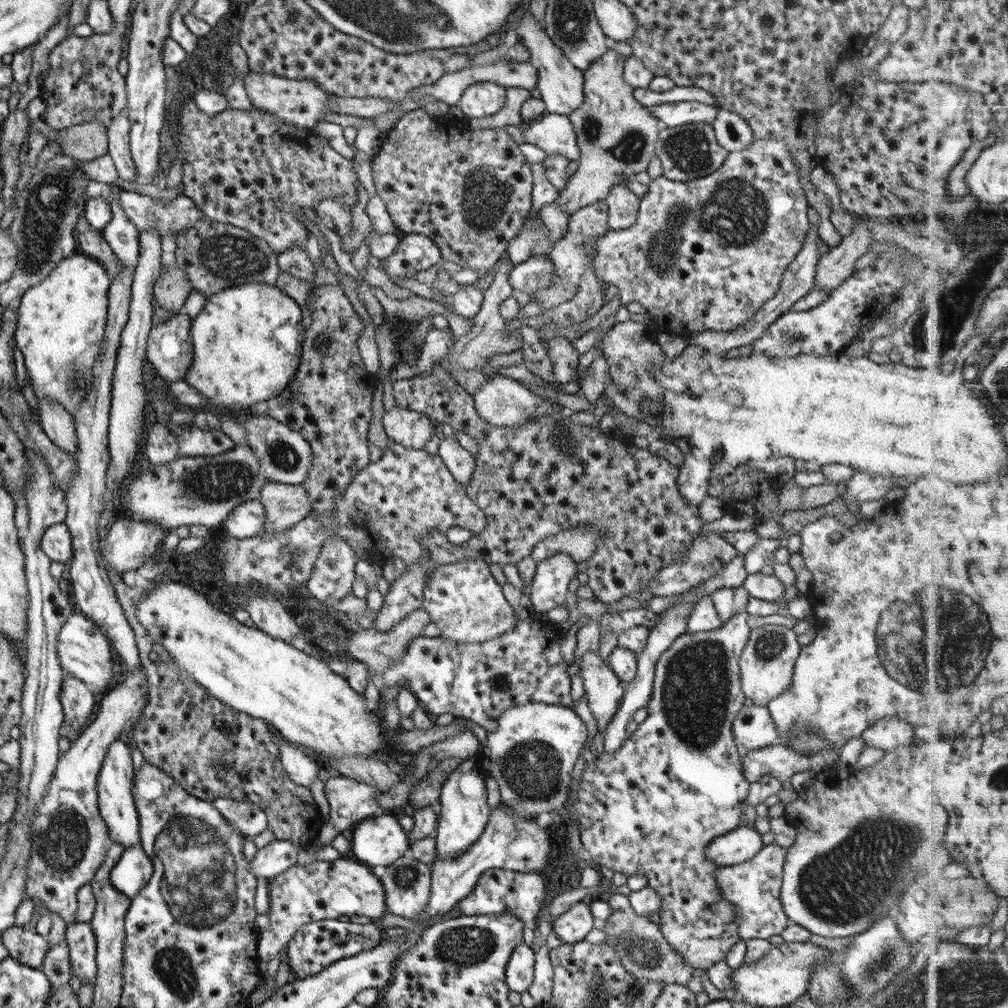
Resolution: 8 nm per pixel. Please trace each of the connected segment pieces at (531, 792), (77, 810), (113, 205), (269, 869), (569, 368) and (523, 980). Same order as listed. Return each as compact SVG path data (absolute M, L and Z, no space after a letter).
M529 702L504 710L497 719L497 726L491 731L486 731L485 742L479 746L473 758L483 776L491 776L497 782L501 803L513 809L521 818L535 819L540 812L557 811L563 806L571 786L569 774L579 752L582 751L581 748L585 745L586 736L585 725L571 706Z
M142 667L127 673L123 682L105 692L99 700L95 718L67 751L59 754L33 820L25 828L31 838L32 851L28 860L24 899L39 898L47 912L55 912L61 917L66 928L76 923L77 889L89 884L95 871L102 865L107 850L104 844L111 841L98 813L96 780L99 767L107 747L127 728L133 728L147 703L148 680Z
M110 198L108 202L111 218L101 230L107 247L117 260L130 266L134 270L139 258L138 230L133 223L125 216L122 206L117 199Z
M273 839L263 848L258 848L251 860L247 860L248 869L257 878L270 880L296 864L298 848L289 841Z
M563 336L553 337L545 344L552 364L552 375L562 384L574 379L578 354Z
M524 942L519 943L513 949L505 964L505 984L509 990L516 993L523 993L528 990L531 984L534 966L534 952L531 947L527 947Z

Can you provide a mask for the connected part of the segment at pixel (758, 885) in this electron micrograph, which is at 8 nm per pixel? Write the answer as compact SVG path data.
M771 843L762 846L749 860L725 865L715 871L714 877L720 895L723 900L729 901L734 906L737 933L744 941L754 938L767 940L773 934L780 934L789 924L779 900L785 853L786 848Z

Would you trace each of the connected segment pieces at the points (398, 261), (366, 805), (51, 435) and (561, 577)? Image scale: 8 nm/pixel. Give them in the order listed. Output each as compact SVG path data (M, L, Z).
M404 235L396 245L391 256L379 260L381 268L391 280L413 278L415 272L426 270L442 260L437 245L423 235Z
M329 777L324 782L324 795L328 802L328 822L337 830L337 832L351 829L360 820L373 816L373 813L379 807L376 804L376 796L381 795L378 788L370 784L363 784L357 782L352 778L343 777Z
M38 400L40 427L57 449L73 455L77 444L74 418L50 400Z
M555 553L536 564L528 596L534 612L545 613L565 604L569 580L577 573L575 565L565 553Z

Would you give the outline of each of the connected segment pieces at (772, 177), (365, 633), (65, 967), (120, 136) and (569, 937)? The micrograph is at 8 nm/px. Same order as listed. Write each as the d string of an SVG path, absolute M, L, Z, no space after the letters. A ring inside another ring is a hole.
M755 138L743 150L727 153L721 166L711 172L711 174L703 176L703 178L683 182L667 180L663 176L651 179L649 184L646 184L645 194L638 200L639 216L637 219L639 223L623 230L608 229L603 236L598 236L594 240L591 252L593 252L595 276L599 280L604 280L606 283L616 286L619 292L617 297L621 303L639 303L650 316L655 316L655 320L663 326L665 331L671 330L671 333L680 335L693 335L703 331L729 332L750 320L764 305L764 302L773 298L778 291L783 271L799 252L806 237L806 232L811 226L806 215L808 208L806 196L800 187L795 163L793 163L793 159L788 154L787 145L782 140Z
M415 609L408 612L391 630L380 633L375 630L361 630L357 633L348 633L345 639L345 648L351 656L359 662L362 662L366 668L371 668L375 678L385 672L394 662L400 660L402 652L406 646L421 634L421 630L429 624L429 615L421 609Z
M65 938L58 944L48 946L39 970L45 974L52 988L61 988L68 984L71 964L69 963L69 947Z
M125 112L113 117L106 127L106 137L108 138L106 153L111 157L118 177L125 180L125 182L136 180L137 176L128 145L129 131L130 123Z
M579 901L552 922L552 931L561 943L566 943L570 947L584 940L592 929L592 919L588 903Z

